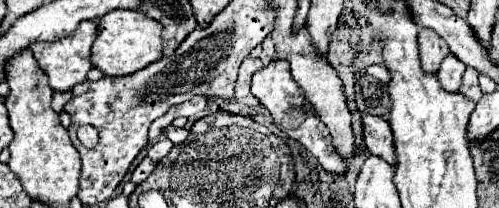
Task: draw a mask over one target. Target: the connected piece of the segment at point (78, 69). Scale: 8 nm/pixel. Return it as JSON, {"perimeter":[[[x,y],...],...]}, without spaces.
{"perimeter":[[[86,20],[86,22],[80,22],[80,26],[66,38],[62,40],[56,40],[56,42],[34,42],[30,48],[34,52],[34,58],[38,60],[40,68],[48,74],[50,78],[50,88],[52,90],[58,90],[58,92],[66,92],[66,90],[72,90],[76,84],[82,84],[86,80],[86,74],[88,70],[92,68],[92,62],[90,62],[90,48],[94,44],[98,36],[98,28],[92,20]]]}

